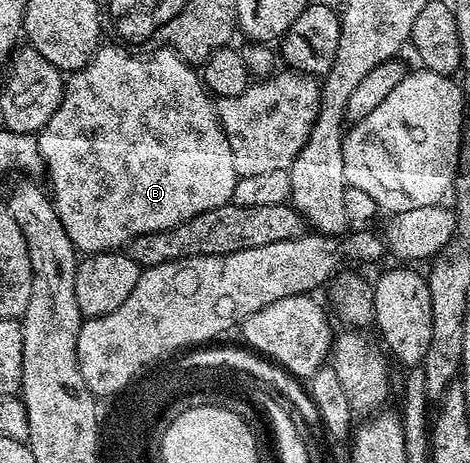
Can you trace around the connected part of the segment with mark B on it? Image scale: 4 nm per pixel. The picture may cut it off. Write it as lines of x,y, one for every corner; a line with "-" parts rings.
114,45
108,46
107,49
106,46
99,48
86,66
69,74
60,107
56,115
48,119
48,123
41,133
37,134
37,138
46,176
48,175
50,179
50,194
57,214
60,215
64,229
68,232
75,248
86,255
123,248
133,237
171,229
173,225
184,223
204,211
212,211
221,205
231,204
239,178
236,167
232,163
232,147
228,147
228,139
218,121
215,98
202,82
199,70
173,51
154,53
151,57
133,57
130,53
121,53

